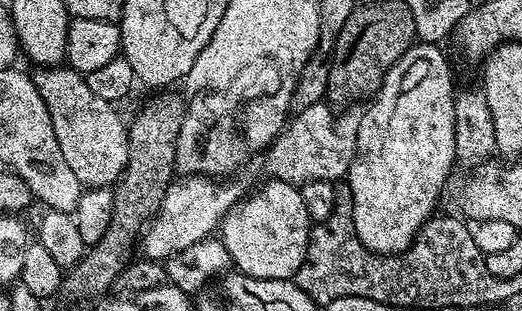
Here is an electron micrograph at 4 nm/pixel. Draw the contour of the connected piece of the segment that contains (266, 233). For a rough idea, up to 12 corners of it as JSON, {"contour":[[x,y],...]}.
{"contour":[[272,178],[223,217],[236,271],[291,280],[313,221]]}

